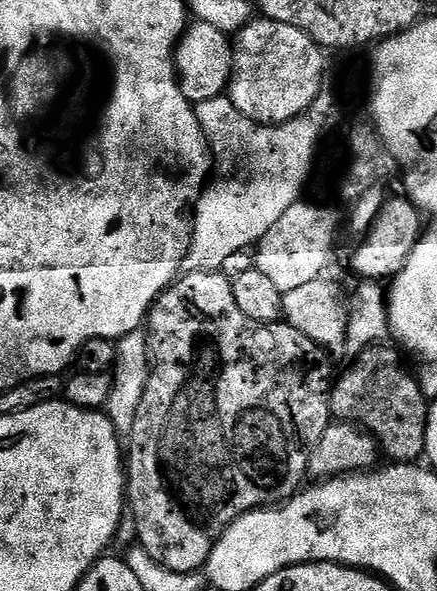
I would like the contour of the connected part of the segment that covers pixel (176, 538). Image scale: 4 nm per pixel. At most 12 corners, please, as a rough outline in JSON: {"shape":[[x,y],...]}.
{"shape":[[188,270],[126,502],[170,570],[291,498],[333,422],[323,347]]}

